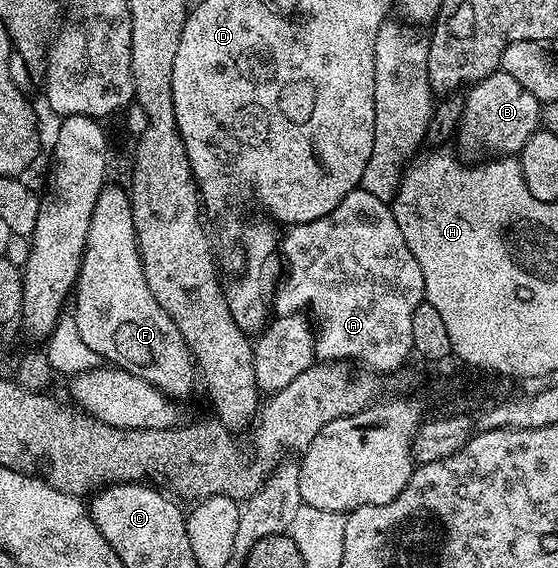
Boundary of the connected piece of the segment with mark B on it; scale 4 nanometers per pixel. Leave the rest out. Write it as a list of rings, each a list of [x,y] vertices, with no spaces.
[[[500,69],[474,84],[466,92],[465,109],[459,121],[457,132],[457,144],[459,143],[460,151],[458,151],[458,154],[467,161],[479,161],[486,155],[491,157],[515,157],[522,151],[525,141],[529,141],[529,137],[533,137],[533,133],[540,130],[540,127],[541,104],[539,99],[533,97],[533,93],[529,93],[529,89],[524,89],[516,79],[509,77],[509,73]]]

